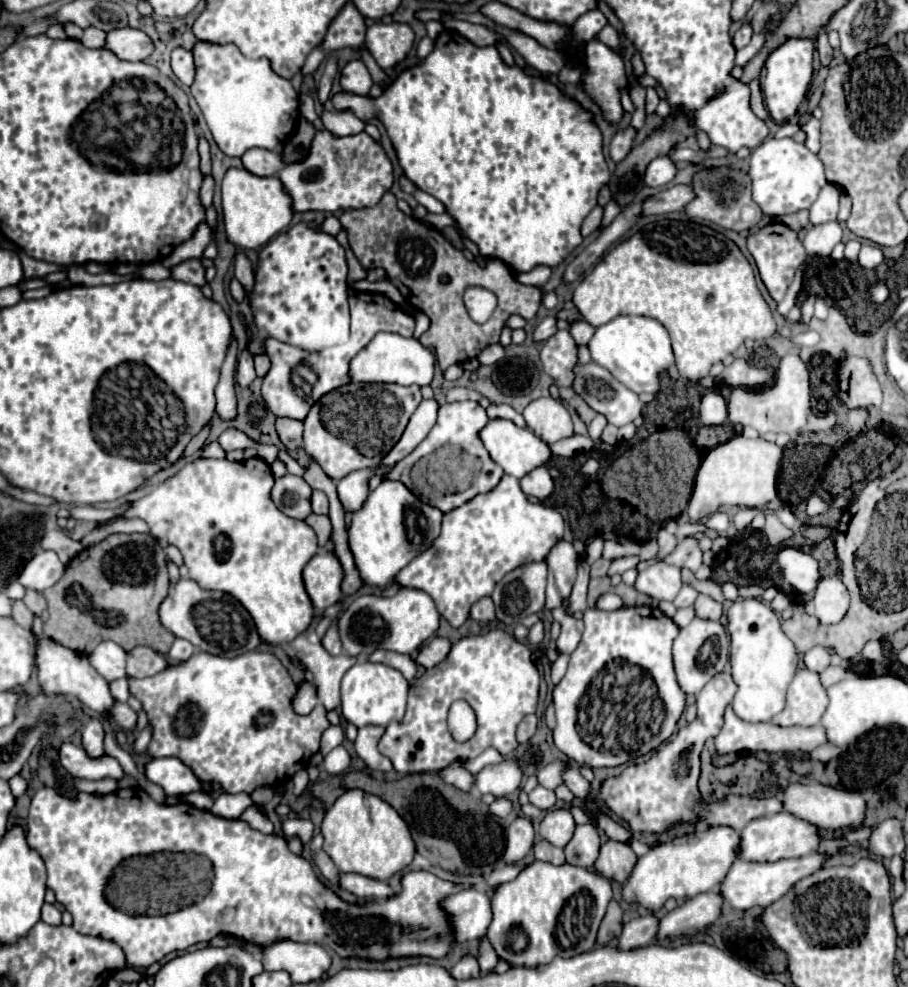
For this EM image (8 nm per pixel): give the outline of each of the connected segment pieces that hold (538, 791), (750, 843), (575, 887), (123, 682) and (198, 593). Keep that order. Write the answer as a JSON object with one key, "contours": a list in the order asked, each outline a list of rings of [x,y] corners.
{"contours":[[[[537,785],[537,787],[529,793],[529,801],[531,801],[537,809],[541,809],[541,811],[549,811],[549,809],[555,807],[557,797],[555,797],[555,791]]],[[[787,811],[769,815],[769,817],[759,817],[749,821],[741,833],[739,833],[739,847],[737,847],[737,857],[745,861],[779,861],[779,859],[791,859],[791,857],[803,857],[809,855],[817,849],[819,845],[819,835],[815,825],[809,825],[807,821],[801,821],[799,817],[793,817]]],[[[533,861],[527,865],[519,877],[511,883],[503,883],[497,887],[491,897],[493,919],[487,929],[487,937],[499,955],[499,959],[511,965],[523,967],[539,967],[551,963],[559,955],[559,943],[555,939],[555,925],[563,905],[579,891],[587,891],[593,901],[593,919],[603,919],[607,903],[611,901],[611,885],[599,873],[587,871],[575,865],[555,867],[551,863]]],[[[117,679],[117,681],[113,681],[109,687],[111,687],[111,693],[113,693],[113,697],[117,697],[117,701],[121,701],[121,703],[125,703],[125,701],[131,697],[127,679]]],[[[181,579],[169,589],[167,599],[159,609],[161,623],[181,639],[187,639],[197,649],[221,657],[237,657],[247,651],[255,651],[261,645],[261,637],[253,625],[251,615],[231,595],[221,591],[201,589],[193,579]]]]}

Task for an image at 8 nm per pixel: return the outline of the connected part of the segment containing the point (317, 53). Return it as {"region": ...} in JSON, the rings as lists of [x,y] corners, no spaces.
{"region":[[[349,1],[341,9],[341,13],[331,21],[323,43],[317,45],[309,53],[301,73],[303,75],[313,73],[321,65],[321,61],[327,57],[327,53],[337,51],[337,49],[345,49],[345,47],[359,47],[363,43],[363,39],[365,39],[365,19],[355,9],[355,5]]]}

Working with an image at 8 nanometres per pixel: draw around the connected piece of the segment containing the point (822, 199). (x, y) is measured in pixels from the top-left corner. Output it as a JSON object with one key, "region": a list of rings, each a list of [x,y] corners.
{"region":[[[825,185],[817,197],[817,201],[811,205],[811,223],[813,225],[821,225],[827,221],[835,221],[837,219],[837,211],[839,211],[839,197],[841,193],[831,187]]]}

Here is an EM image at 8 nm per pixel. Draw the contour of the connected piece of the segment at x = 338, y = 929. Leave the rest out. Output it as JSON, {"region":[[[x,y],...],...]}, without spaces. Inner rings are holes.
{"region":[[[41,787],[29,805],[27,843],[41,855],[43,863],[47,865],[47,887],[53,889],[57,901],[73,915],[73,927],[83,935],[111,939],[113,943],[121,945],[127,957],[127,965],[133,969],[147,969],[155,961],[161,961],[167,953],[209,941],[219,933],[255,943],[259,947],[267,947],[283,939],[299,943],[321,943],[341,957],[367,957],[377,961],[403,955],[443,957],[451,949],[449,917],[439,907],[439,899],[459,891],[459,885],[447,883],[427,871],[411,871],[403,877],[403,891],[399,891],[393,899],[351,905],[339,899],[317,879],[309,861],[293,855],[287,849],[285,837],[263,835],[241,819],[229,821],[213,815],[211,811],[193,809],[185,801],[177,805],[159,805],[141,787],[117,789],[103,797],[89,793],[65,797],[51,787]],[[161,849],[169,849],[173,853],[191,851],[209,857],[215,869],[215,883],[209,891],[209,897],[205,897],[203,903],[191,905],[189,909],[181,909],[165,917],[133,917],[117,909],[109,909],[109,905],[105,905],[103,891],[105,881],[109,881],[109,873],[113,873],[117,863],[131,855],[149,855]]]}

